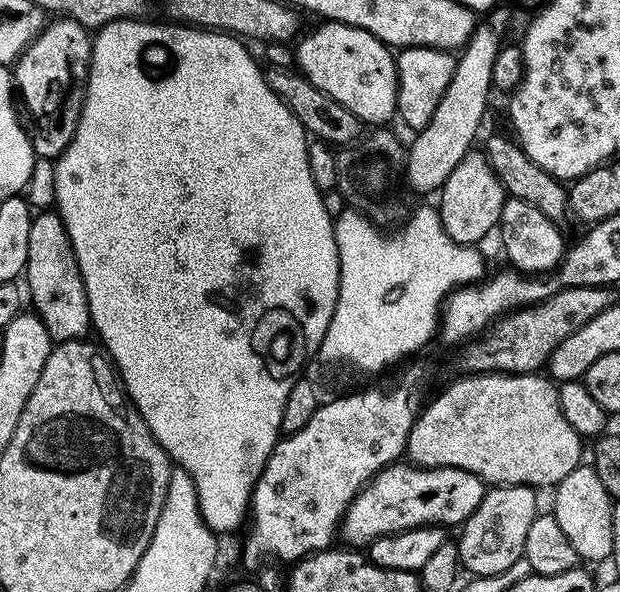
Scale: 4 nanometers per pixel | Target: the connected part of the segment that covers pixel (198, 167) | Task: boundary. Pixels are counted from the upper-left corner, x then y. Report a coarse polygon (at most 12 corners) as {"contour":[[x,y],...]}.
{"contour":[[99,27],[57,213],[203,522],[339,295],[234,34]]}

